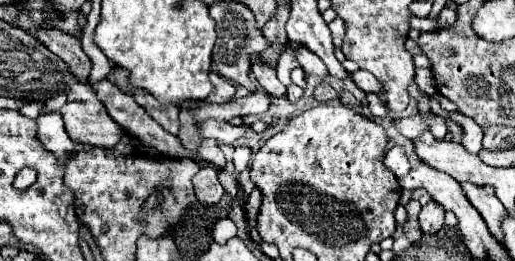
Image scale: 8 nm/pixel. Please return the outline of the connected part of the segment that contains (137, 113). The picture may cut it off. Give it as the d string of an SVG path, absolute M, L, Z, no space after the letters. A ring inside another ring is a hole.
M102 79L102 81L98 81L98 83L94 83L92 85L94 89L96 89L96 95L98 95L98 99L106 105L106 109L108 109L108 113L110 113L110 117L122 127L122 129L126 129L128 131L128 135L132 135L132 137L138 137L138 141L142 141L142 143L146 143L146 145L150 145L150 147L154 147L154 149L158 149L164 157L174 157L174 159L182 159L182 157L190 157L190 159L194 159L200 167L214 167L216 169L216 165L212 165L212 163L208 163L208 161L204 161L204 159L200 159L196 153L192 153L192 151L188 151L188 149L184 149L182 145L180 145L180 139L178 137L174 137L174 135L170 135L168 131L164 131L130 95L126 95L126 93L122 93L114 83L108 83L108 79Z

